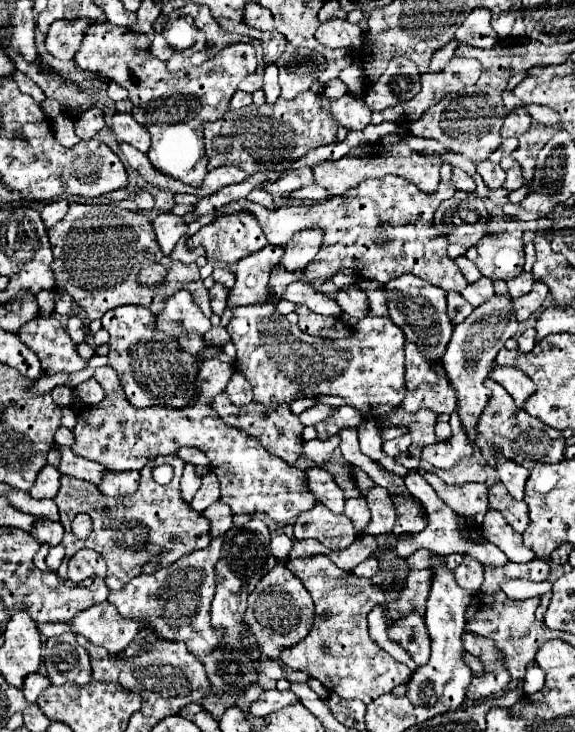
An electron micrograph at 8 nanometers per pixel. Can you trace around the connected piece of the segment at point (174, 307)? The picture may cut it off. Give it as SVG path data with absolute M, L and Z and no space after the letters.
M180 290L178 294L174 294L166 300L166 308L156 318L156 322L158 322L158 330L162 330L170 336L186 334L188 330L196 330L196 332L204 334L210 328L210 320L198 310L198 306L194 306L194 302L192 302L190 294L186 294L186 290Z

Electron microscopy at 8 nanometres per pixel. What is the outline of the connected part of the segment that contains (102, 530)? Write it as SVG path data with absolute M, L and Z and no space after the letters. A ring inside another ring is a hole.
M160 456L154 458L154 462L172 464L174 468L174 480L166 486L160 486L152 480L152 476L146 476L146 470L140 470L140 486L134 494L124 498L106 498L96 484L86 480L76 480L70 476L62 476L58 496L54 498L60 510L62 526L66 530L62 546L66 548L66 560L78 552L80 548L90 548L102 554L108 574L106 574L106 586L110 590L120 590L126 582L130 582L134 576L142 572L142 566L150 562L156 554L160 554L160 566L168 568L178 558L188 556L196 550L202 550L210 544L210 522L204 518L204 514L196 512L182 500L180 494L180 476L182 476L182 464L176 462L172 456ZM76 514L90 514L92 518L92 534L86 540L78 540L70 524Z

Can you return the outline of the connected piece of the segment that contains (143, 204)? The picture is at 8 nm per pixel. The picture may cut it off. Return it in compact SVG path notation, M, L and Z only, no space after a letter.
M142 190L140 194L136 194L134 196L134 202L143 212L152 210L155 206L155 200L148 190Z

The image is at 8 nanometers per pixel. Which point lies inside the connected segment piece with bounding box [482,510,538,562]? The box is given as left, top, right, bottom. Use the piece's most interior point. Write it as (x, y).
(495, 530)

